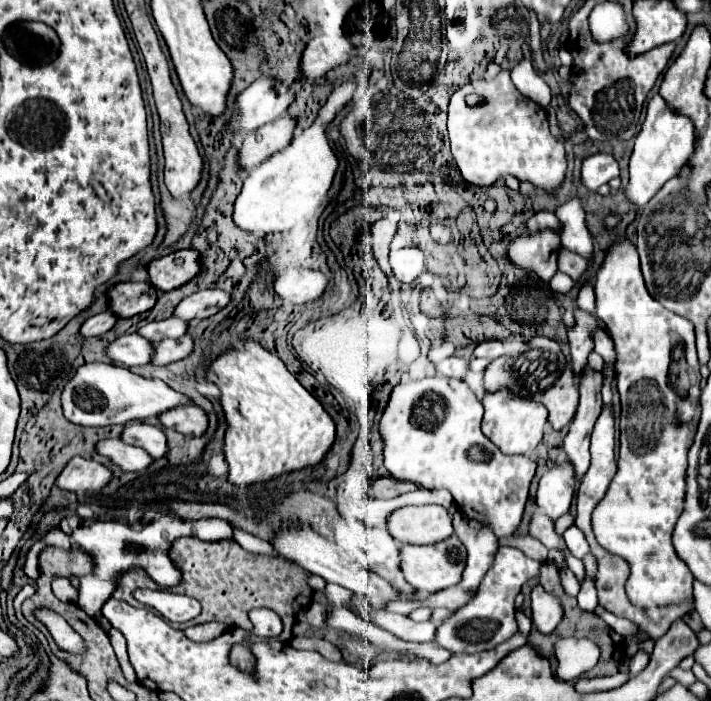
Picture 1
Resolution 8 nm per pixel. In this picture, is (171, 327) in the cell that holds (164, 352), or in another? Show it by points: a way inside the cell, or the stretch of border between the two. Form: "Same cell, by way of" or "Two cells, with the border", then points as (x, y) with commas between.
Two cells, with the border (155, 343), (159, 343), (160, 341), (166, 340), (167, 338), (177, 339), (181, 336), (185, 336), (185, 334), (188, 334)

